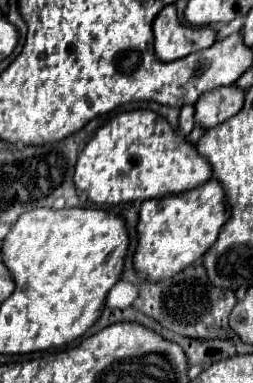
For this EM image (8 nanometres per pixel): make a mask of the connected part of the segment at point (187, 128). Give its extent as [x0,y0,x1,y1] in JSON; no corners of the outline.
[179,105,195,135]

